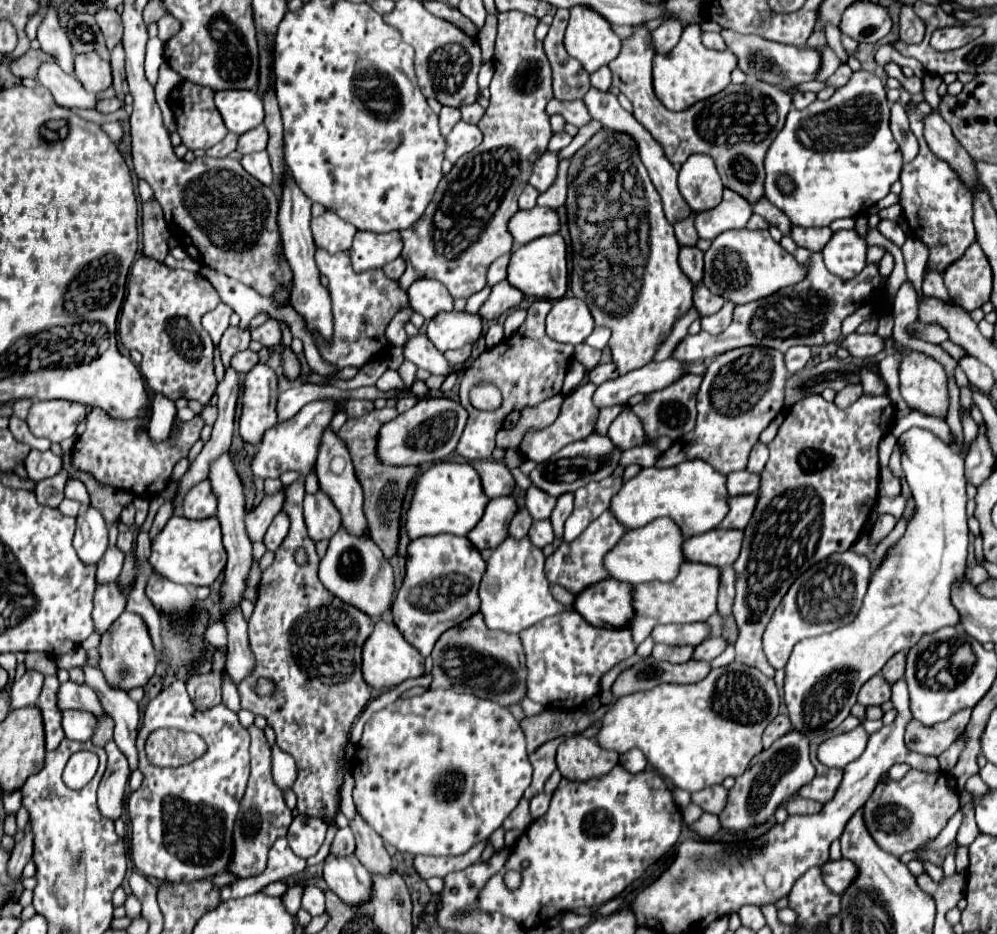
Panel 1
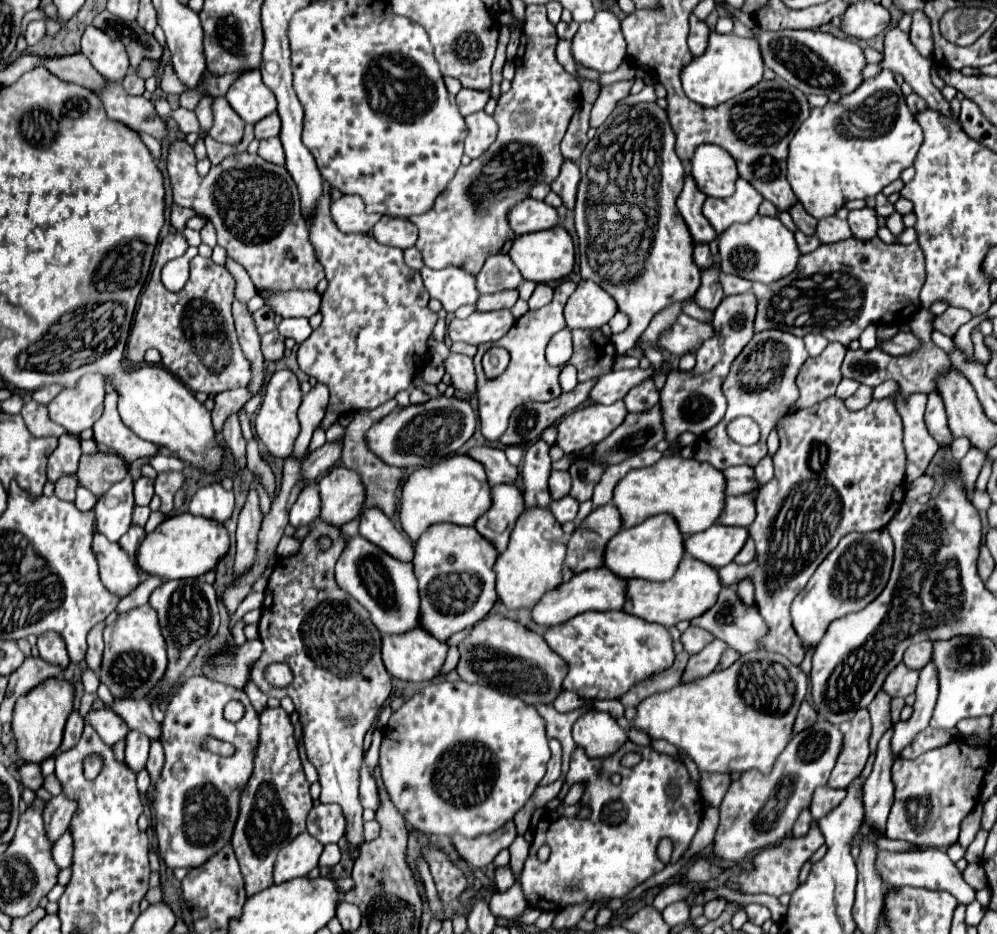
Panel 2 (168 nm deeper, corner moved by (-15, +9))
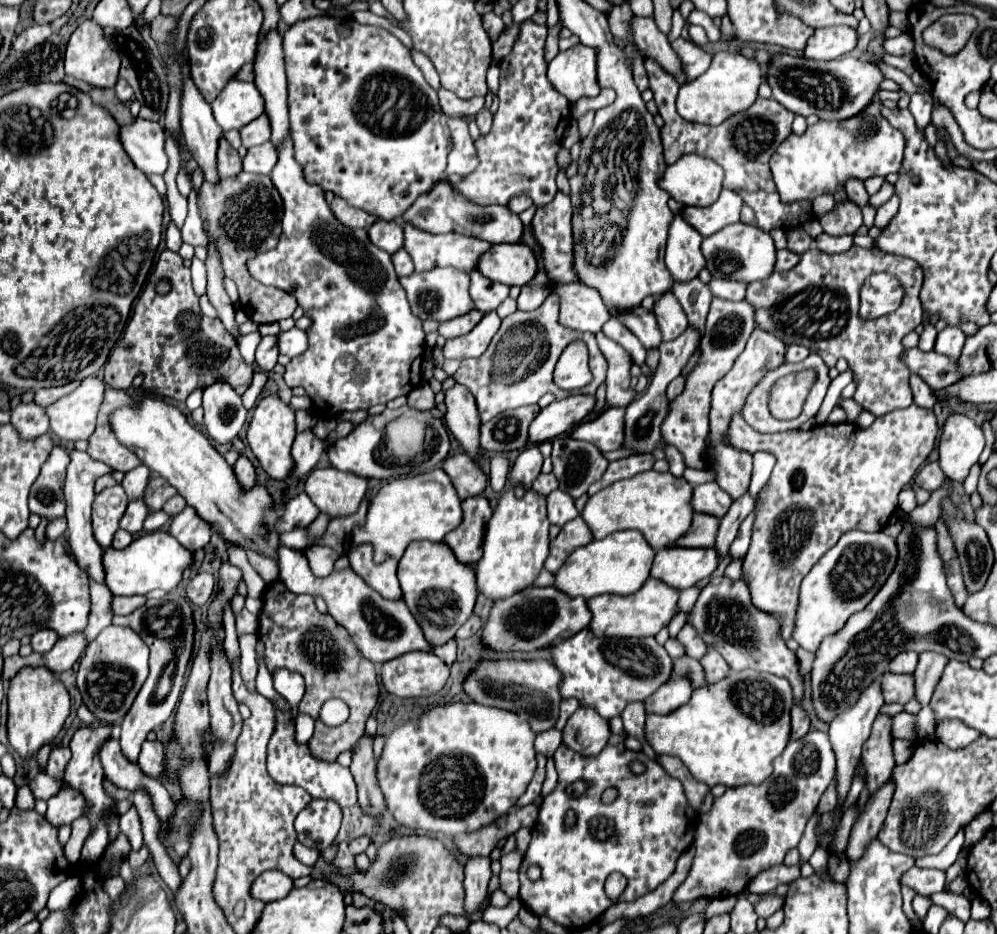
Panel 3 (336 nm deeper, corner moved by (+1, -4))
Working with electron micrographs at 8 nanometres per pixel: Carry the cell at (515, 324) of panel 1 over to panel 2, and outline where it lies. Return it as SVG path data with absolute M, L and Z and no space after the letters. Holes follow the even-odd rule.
M536 284L536 290L530 296L528 304L530 304L530 308L536 310L540 306L546 306L552 300L552 296L554 296L554 288L550 284Z

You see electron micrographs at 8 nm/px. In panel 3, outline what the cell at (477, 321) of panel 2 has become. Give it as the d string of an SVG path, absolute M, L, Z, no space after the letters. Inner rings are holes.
M496 311L486 313L484 319L470 333L446 341L446 345L442 347L444 359L480 357L488 349L488 345L498 329L500 329L500 317L496 315Z

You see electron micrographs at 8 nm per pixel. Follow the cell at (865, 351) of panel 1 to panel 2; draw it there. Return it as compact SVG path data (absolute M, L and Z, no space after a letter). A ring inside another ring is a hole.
M898 332L892 340L882 344L882 350L892 354L892 356L904 356L912 354L914 350L920 348L920 340L912 332Z

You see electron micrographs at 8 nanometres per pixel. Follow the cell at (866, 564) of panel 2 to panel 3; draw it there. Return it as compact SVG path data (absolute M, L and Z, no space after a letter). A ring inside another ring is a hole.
M882 531L844 533L840 541L820 557L820 561L802 581L792 639L802 649L816 651L826 635L840 631L852 613L862 611L874 599L876 591L884 585L884 581L892 573L894 563L896 563L894 537L888 537Z

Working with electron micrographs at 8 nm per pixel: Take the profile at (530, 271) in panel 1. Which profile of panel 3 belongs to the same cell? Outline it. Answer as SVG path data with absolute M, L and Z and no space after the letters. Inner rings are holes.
M526 243L492 245L478 261L478 271L492 281L504 285L528 285L538 273L538 261L534 251Z

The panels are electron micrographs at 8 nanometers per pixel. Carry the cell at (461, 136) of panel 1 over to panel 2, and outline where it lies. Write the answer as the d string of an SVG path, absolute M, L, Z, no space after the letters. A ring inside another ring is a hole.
M482 110L466 116L466 124L468 124L468 138L466 138L464 154L468 154L470 158L482 156L496 140L496 122L492 116L488 116Z

